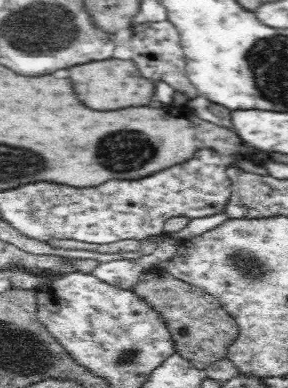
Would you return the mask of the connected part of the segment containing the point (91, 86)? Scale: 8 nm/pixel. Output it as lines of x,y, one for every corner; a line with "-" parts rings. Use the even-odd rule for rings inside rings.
118,56
109,61
91,61
77,67
67,67
67,79
75,93
75,99
93,111
113,111
119,107
137,107
149,101
151,85
137,71
131,60
121,60

